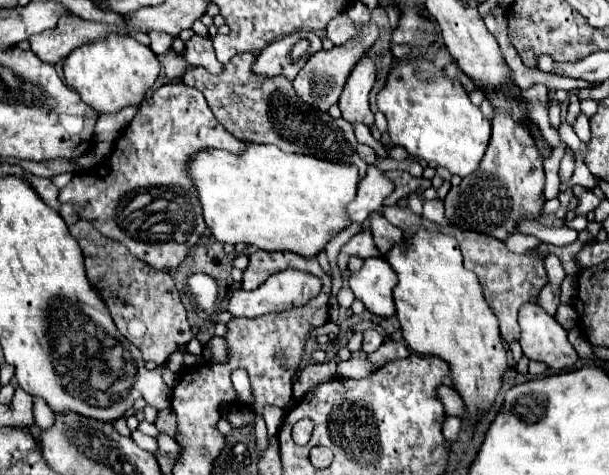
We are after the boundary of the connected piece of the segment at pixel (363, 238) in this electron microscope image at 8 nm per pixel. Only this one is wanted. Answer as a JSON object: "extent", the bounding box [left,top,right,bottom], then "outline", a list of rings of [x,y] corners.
{"extent":[339,230,381,270],"outline":[[[369,230],[365,232],[359,232],[355,234],[339,252],[339,268],[343,270],[347,266],[347,258],[355,254],[355,256],[361,256],[361,258],[369,258],[369,256],[381,256],[381,250],[375,246],[373,242],[373,236]]]}

